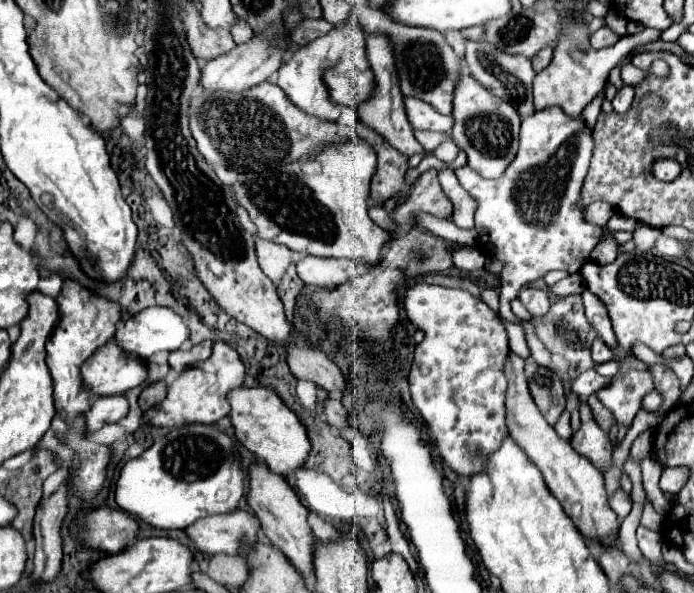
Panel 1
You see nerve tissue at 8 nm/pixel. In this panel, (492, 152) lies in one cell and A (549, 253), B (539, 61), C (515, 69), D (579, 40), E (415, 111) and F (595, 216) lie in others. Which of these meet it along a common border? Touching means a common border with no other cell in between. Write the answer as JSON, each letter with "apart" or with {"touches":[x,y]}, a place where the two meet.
{"A":{"touches":[507,166]},"B":"apart","C":{"touches":[491,92]},"D":"apart","E":{"touches":[453,124]},"F":"apart"}

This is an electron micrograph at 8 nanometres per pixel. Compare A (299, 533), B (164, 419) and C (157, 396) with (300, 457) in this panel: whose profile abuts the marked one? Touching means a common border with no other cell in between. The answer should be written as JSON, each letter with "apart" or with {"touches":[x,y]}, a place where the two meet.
{"A":{"touches":[271,470]},"B":{"touches":[227,400]},"C":"apart"}

